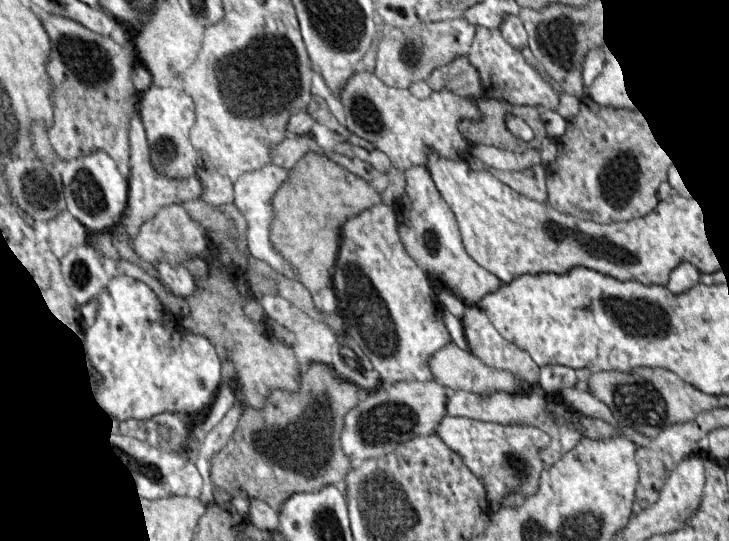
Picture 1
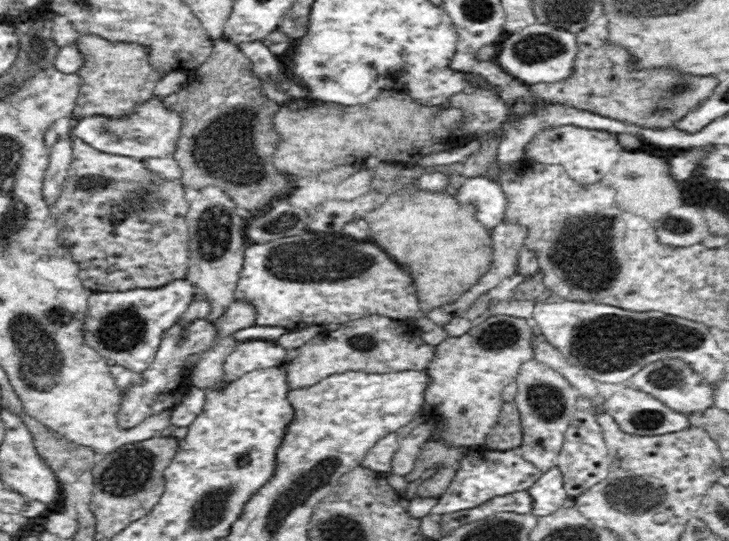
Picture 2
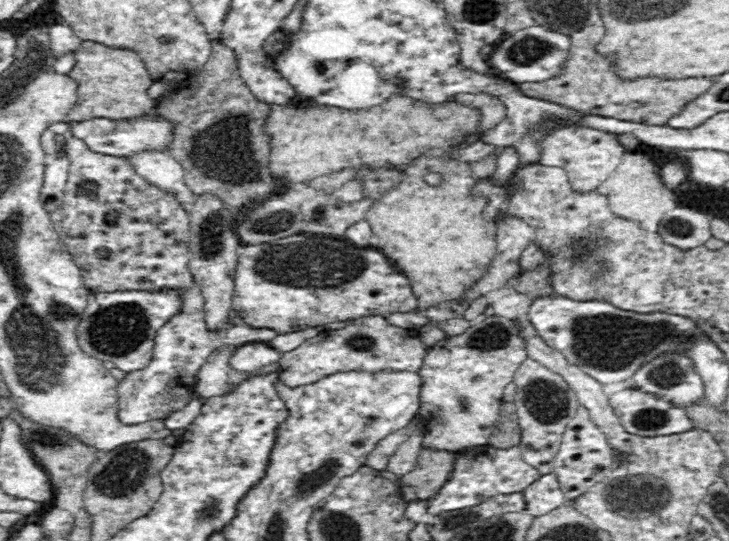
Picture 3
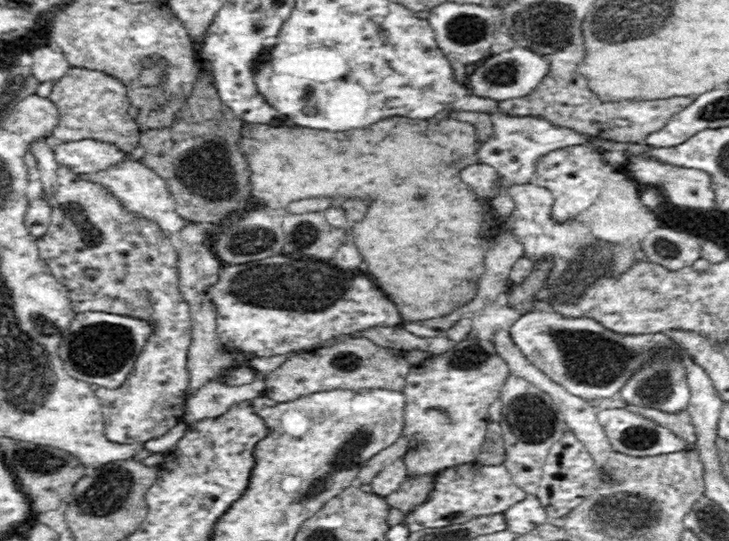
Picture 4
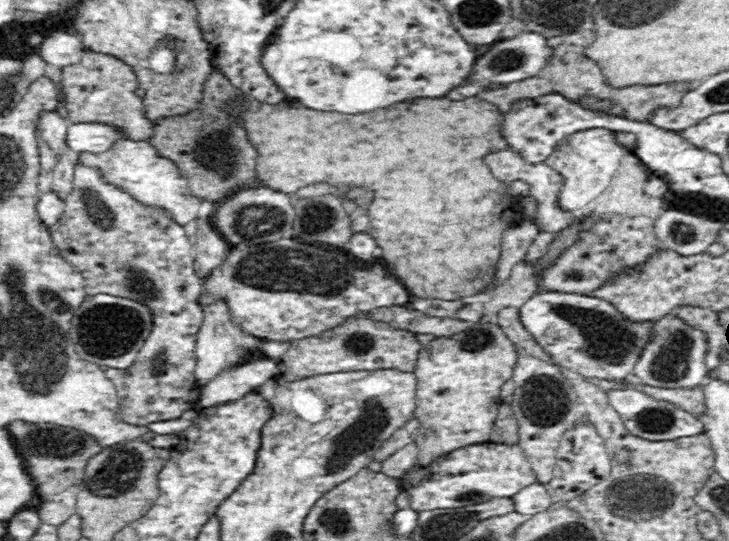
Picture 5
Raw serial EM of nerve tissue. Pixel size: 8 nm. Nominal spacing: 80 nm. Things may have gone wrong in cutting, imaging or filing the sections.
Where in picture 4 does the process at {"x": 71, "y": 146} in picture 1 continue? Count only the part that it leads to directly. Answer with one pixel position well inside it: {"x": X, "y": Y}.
{"x": 564, "y": 97}

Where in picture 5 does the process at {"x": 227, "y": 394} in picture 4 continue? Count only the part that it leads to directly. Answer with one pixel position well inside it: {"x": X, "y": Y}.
{"x": 232, "y": 385}

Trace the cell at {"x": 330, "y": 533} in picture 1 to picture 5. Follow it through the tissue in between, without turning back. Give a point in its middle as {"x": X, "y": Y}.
{"x": 81, "y": 137}

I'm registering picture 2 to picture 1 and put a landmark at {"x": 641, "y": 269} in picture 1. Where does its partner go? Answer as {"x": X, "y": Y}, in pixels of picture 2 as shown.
{"x": 256, "y": 525}

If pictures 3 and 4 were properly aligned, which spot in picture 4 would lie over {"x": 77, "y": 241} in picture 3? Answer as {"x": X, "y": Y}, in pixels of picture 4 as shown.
{"x": 63, "y": 261}

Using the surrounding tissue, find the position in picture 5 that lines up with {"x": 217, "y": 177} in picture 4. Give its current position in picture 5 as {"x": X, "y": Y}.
{"x": 231, "y": 158}

